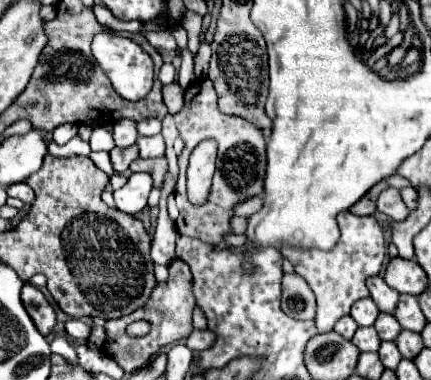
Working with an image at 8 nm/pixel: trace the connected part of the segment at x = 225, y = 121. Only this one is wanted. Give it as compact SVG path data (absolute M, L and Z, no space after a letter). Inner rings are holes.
M199 79L185 91L185 107L175 115L175 123L177 123L179 135L185 141L185 147L179 155L179 181L175 187L177 207L181 209L181 221L183 221L183 225L177 225L177 231L181 235L219 245L223 241L221 237L233 233L231 217L235 215L233 213L235 207L245 199L263 195L263 179L265 179L265 169L267 169L265 137L261 129L257 129L253 123L241 117L225 115L217 109L217 95L209 79ZM203 139L215 139L219 143L217 171L213 177L209 201L201 207L193 207L185 195L185 173L187 173L187 161L189 161L193 147Z

